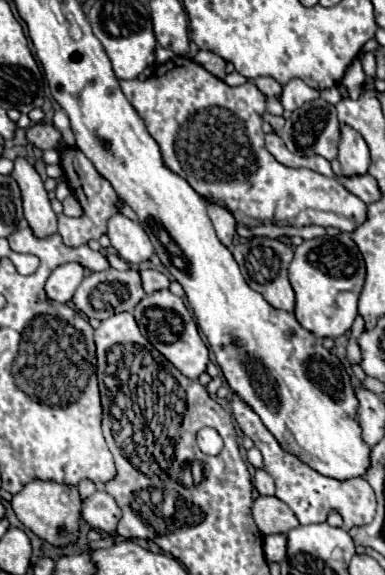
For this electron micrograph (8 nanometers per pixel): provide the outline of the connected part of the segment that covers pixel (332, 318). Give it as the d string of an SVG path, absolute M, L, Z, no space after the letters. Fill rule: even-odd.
M348 232L338 236L322 236L314 240L304 240L294 250L294 260L290 262L288 274L290 274L290 284L296 292L294 316L308 332L312 332L316 338L336 338L346 334L352 328L352 322L358 314L358 296L364 286L366 268L364 268L364 258Z

